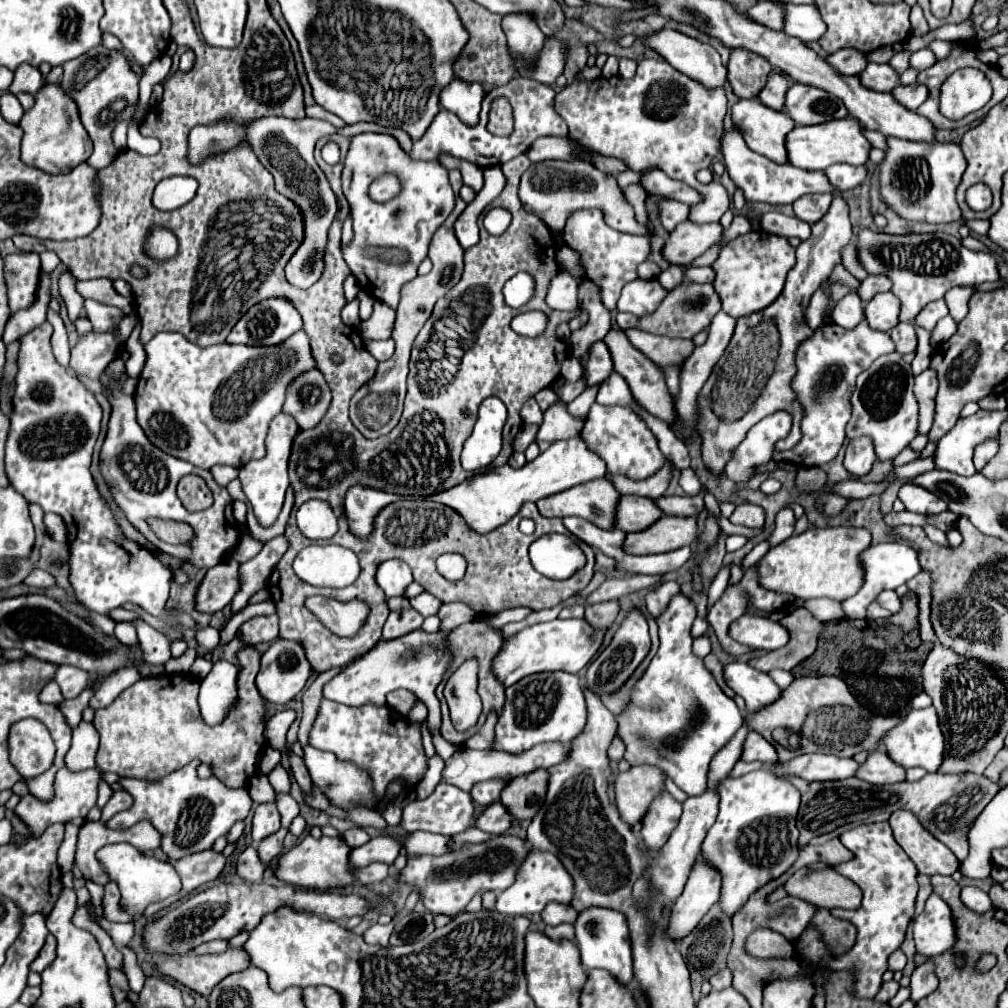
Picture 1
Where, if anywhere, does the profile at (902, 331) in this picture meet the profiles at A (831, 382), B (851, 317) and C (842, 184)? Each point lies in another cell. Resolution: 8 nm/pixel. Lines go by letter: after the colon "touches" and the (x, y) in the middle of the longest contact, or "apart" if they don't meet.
A: touches (892, 340)
B: apart
C: apart

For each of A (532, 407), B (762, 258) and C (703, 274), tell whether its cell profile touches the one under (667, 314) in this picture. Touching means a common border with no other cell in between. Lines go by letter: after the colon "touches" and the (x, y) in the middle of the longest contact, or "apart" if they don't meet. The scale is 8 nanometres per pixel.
A: apart
B: touches (718, 295)
C: touches (697, 282)

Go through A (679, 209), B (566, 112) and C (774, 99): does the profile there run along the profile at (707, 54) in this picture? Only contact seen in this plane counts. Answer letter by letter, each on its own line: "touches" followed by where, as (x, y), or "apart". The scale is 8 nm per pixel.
A: apart
B: touches (687, 75)
C: apart

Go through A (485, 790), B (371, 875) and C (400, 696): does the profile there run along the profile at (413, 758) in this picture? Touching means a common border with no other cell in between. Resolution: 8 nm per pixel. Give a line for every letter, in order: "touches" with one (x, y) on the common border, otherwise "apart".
A: apart
B: apart
C: touches (396, 711)

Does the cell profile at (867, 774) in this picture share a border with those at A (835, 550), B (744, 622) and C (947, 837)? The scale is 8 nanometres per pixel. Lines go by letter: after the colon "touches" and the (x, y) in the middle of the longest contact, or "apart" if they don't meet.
A: apart
B: apart
C: touches (878, 784)

